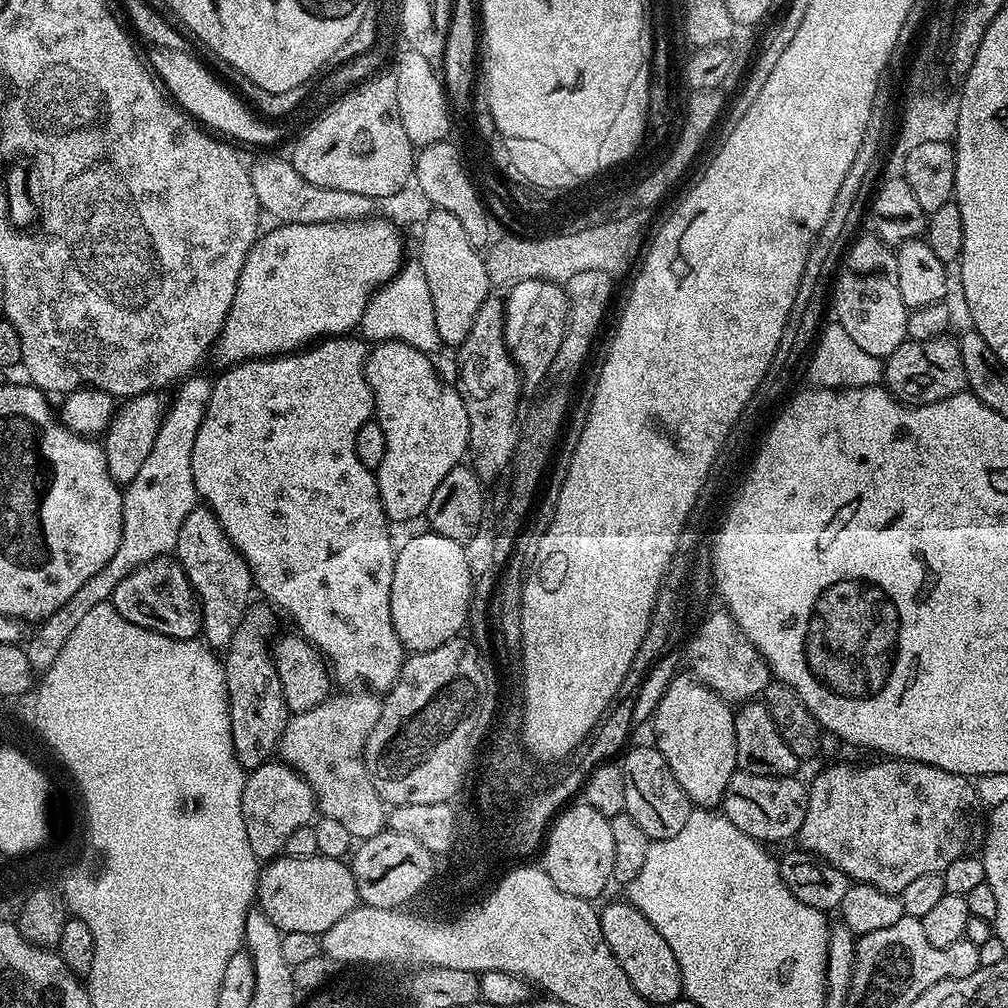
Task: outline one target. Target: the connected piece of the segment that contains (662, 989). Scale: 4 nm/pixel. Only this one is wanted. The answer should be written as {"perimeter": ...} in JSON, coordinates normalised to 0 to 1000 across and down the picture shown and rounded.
{"perimeter":[[[603,897],[594,902],[597,927],[601,931],[601,938],[609,946],[613,958],[621,962],[621,970],[625,970],[625,978],[643,992],[644,997],[662,998],[665,994],[679,988],[677,978],[677,962],[673,958],[673,950],[669,950],[669,942],[661,936],[661,931],[649,923],[649,919],[627,897]]]}

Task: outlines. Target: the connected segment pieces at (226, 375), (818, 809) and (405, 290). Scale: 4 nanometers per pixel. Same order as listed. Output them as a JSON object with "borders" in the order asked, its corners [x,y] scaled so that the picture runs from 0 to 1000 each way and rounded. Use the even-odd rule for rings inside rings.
{"borders":[[[[346,331],[343,333],[331,333],[328,335],[322,335],[297,349],[291,349],[289,351],[283,351],[280,353],[268,353],[261,357],[243,357],[241,361],[229,362],[218,374],[213,374],[210,390],[207,395],[207,402],[204,403],[203,414],[200,415],[199,426],[196,427],[195,435],[192,438],[191,444],[191,481],[194,484],[195,493],[208,505],[209,508],[214,511],[216,518],[220,522],[220,526],[228,534],[228,538],[238,547],[238,553],[244,558],[244,562],[248,565],[250,570],[250,577],[255,588],[259,587],[263,591],[265,598],[269,600],[271,604],[283,607],[284,610],[290,614],[290,619],[295,628],[301,631],[303,635],[308,636],[313,643],[316,645],[321,651],[321,654],[325,656],[327,660],[328,670],[331,672],[334,680],[337,681],[353,681],[358,675],[358,680],[364,681],[366,684],[372,685],[374,688],[384,688],[386,683],[393,680],[394,675],[397,674],[397,666],[401,660],[403,654],[403,644],[401,639],[395,633],[395,629],[391,625],[391,617],[387,613],[387,581],[391,577],[391,558],[393,557],[394,545],[389,544],[389,528],[387,523],[387,517],[385,511],[381,509],[381,503],[379,502],[379,494],[377,493],[377,487],[375,486],[375,478],[373,477],[372,467],[363,462],[359,462],[359,458],[353,453],[353,436],[355,435],[355,427],[359,427],[361,420],[367,416],[370,416],[371,406],[369,404],[369,388],[365,382],[365,376],[361,373],[361,358],[365,355],[366,346],[363,343],[360,336],[354,335],[352,332]]],[[[873,752],[870,758],[857,758],[854,762],[848,762],[845,758],[831,758],[827,762],[821,762],[818,766],[813,766],[807,772],[806,778],[801,779],[802,799],[800,800],[800,812],[796,815],[792,826],[793,840],[797,844],[805,845],[807,849],[831,859],[835,867],[841,869],[842,874],[851,877],[862,877],[876,885],[893,886],[899,883],[907,871],[912,871],[915,867],[936,866],[946,851],[954,851],[961,848],[964,837],[964,816],[968,813],[968,802],[973,801],[972,790],[968,787],[968,779],[959,770],[951,770],[945,766],[939,766],[934,762],[928,762],[922,758],[916,758],[910,754],[895,754],[892,752]]],[[[404,259],[388,277],[369,291],[355,322],[358,332],[367,339],[395,337],[427,351],[438,346],[427,288],[416,259]]]]}

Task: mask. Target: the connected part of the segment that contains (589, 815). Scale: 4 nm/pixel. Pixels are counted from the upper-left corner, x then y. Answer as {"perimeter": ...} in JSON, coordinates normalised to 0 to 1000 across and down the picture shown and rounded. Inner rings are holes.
{"perimeter":[[[571,797],[561,801],[544,821],[538,837],[538,860],[554,883],[569,891],[590,894],[591,889],[598,887],[599,880],[608,876],[609,834],[605,827],[605,813],[583,798]]]}

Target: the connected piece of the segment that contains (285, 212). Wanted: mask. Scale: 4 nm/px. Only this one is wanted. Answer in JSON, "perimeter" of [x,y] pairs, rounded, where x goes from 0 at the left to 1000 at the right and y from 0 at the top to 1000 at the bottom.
{"perimeter":[[[262,155],[248,163],[248,185],[252,185],[252,192],[258,201],[259,211],[271,214],[271,219],[284,222],[332,222],[335,218],[363,218],[370,213],[374,199],[363,192],[347,192],[347,188],[327,188],[323,185],[312,185],[296,173],[289,158],[278,155]]]}

